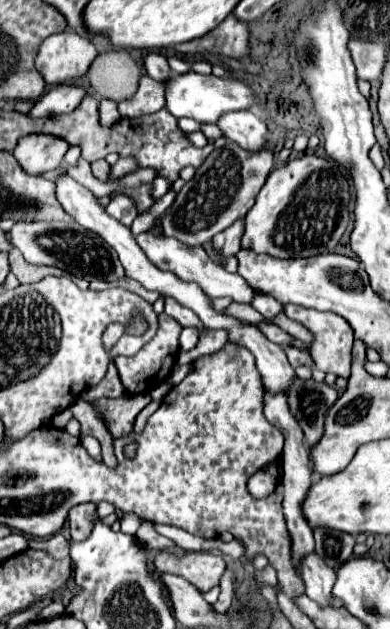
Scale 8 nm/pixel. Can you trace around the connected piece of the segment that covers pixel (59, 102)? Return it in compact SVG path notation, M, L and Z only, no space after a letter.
M57 85L47 89L31 107L27 113L31 119L39 117L51 117L51 115L61 115L61 113L71 113L81 99L85 97L85 89L75 87L75 85Z

